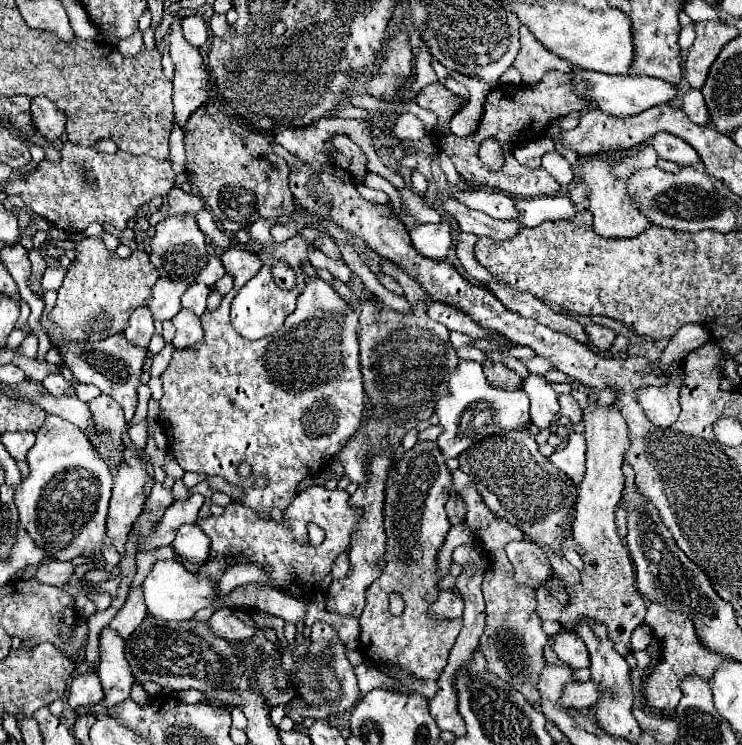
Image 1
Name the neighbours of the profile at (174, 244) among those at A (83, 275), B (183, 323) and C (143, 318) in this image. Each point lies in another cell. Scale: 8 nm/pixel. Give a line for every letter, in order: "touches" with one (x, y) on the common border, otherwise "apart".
A: touches (154, 266)
B: apart
C: apart

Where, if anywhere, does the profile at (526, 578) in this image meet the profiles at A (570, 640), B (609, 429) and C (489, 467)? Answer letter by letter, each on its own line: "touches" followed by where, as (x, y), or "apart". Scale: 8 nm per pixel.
A: apart
B: touches (545, 581)
C: touches (533, 541)

